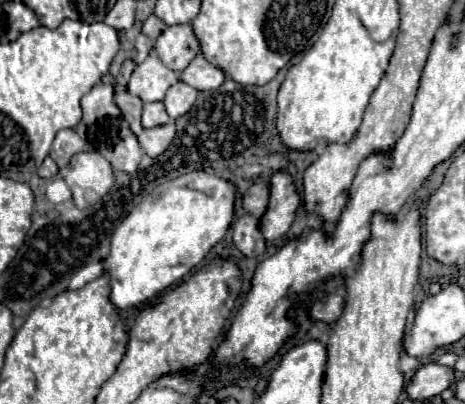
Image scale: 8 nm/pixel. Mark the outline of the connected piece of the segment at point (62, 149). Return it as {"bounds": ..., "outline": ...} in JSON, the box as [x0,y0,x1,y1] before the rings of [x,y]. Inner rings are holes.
{"bounds":[49,130,85,168],"outline":[[[61,130],[61,132],[57,132],[57,136],[53,140],[49,156],[57,162],[59,168],[63,168],[69,164],[71,156],[81,152],[83,148],[85,148],[85,142],[75,130]]]}

